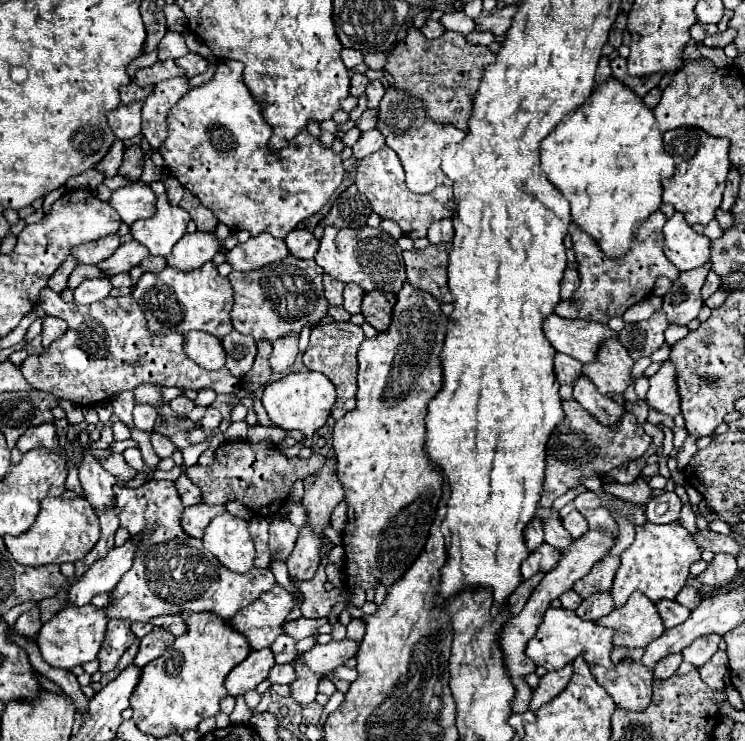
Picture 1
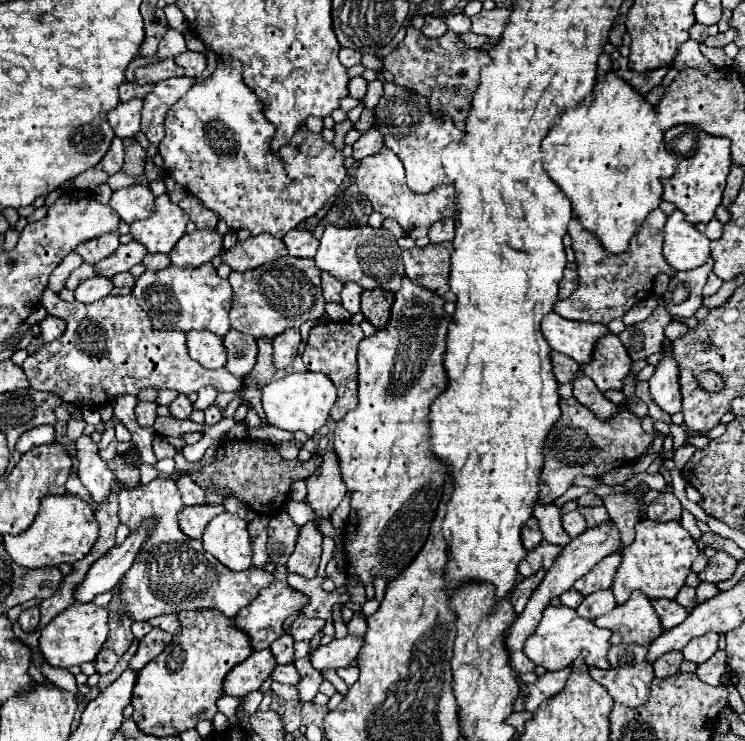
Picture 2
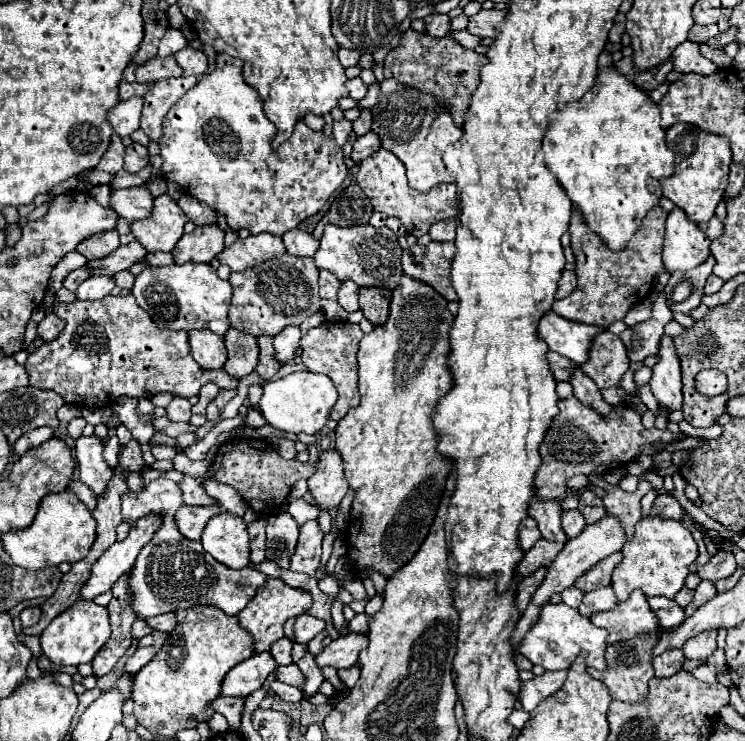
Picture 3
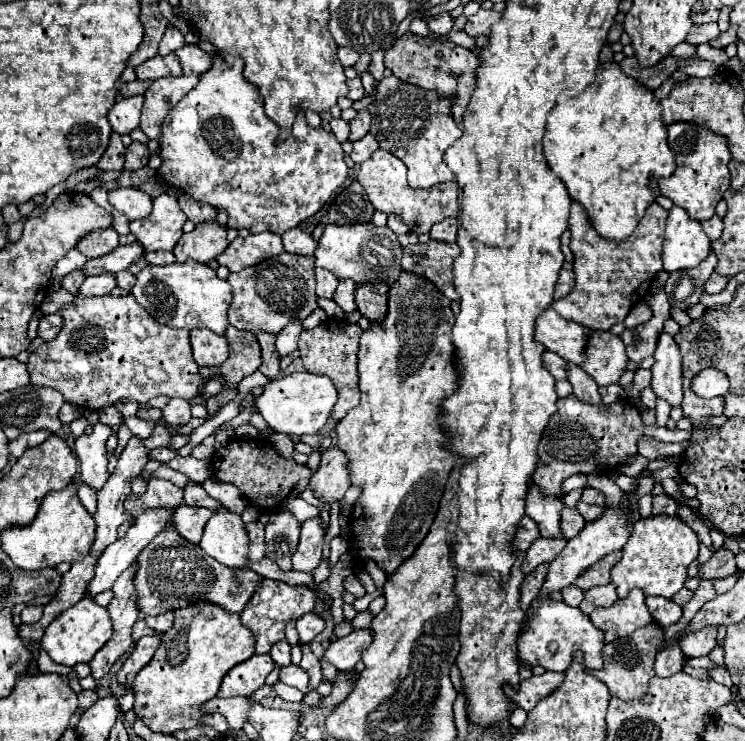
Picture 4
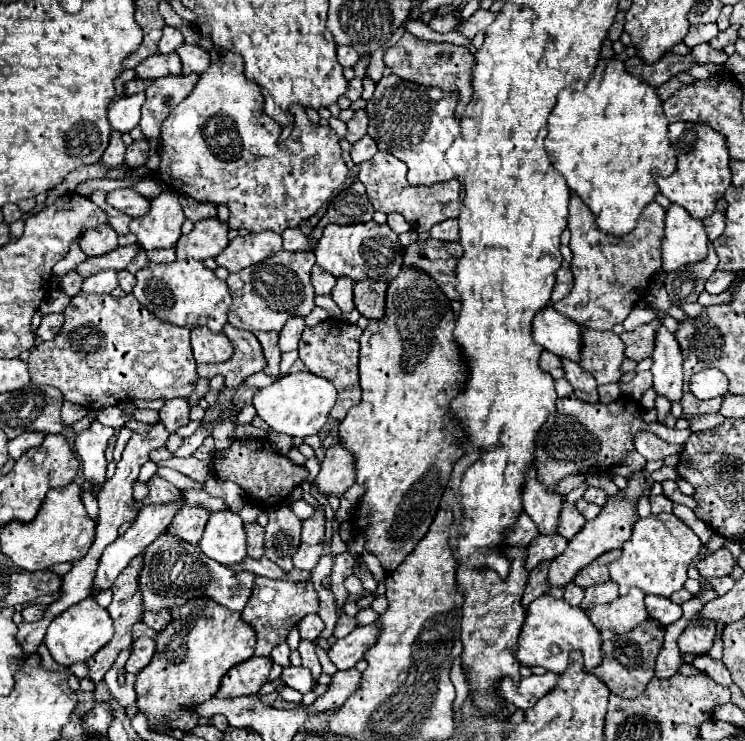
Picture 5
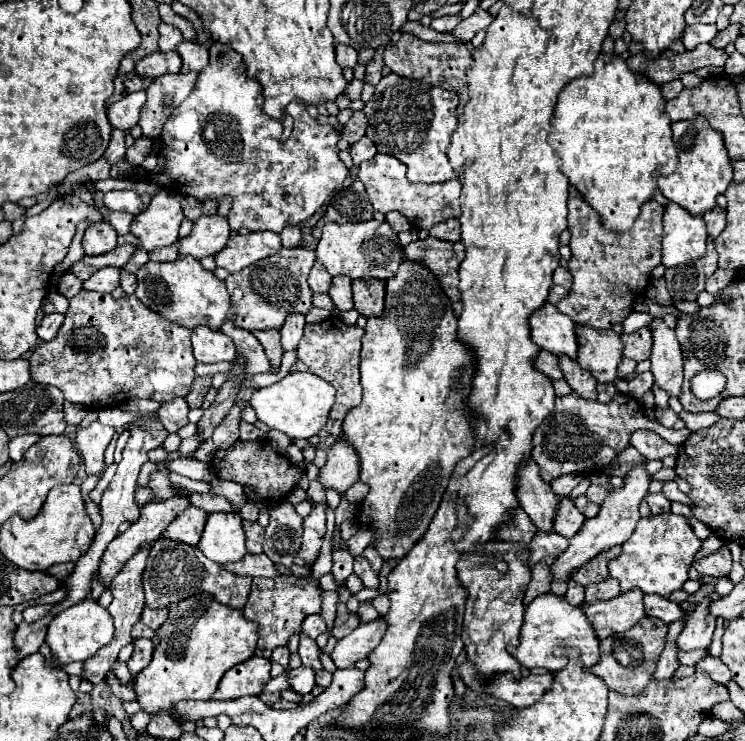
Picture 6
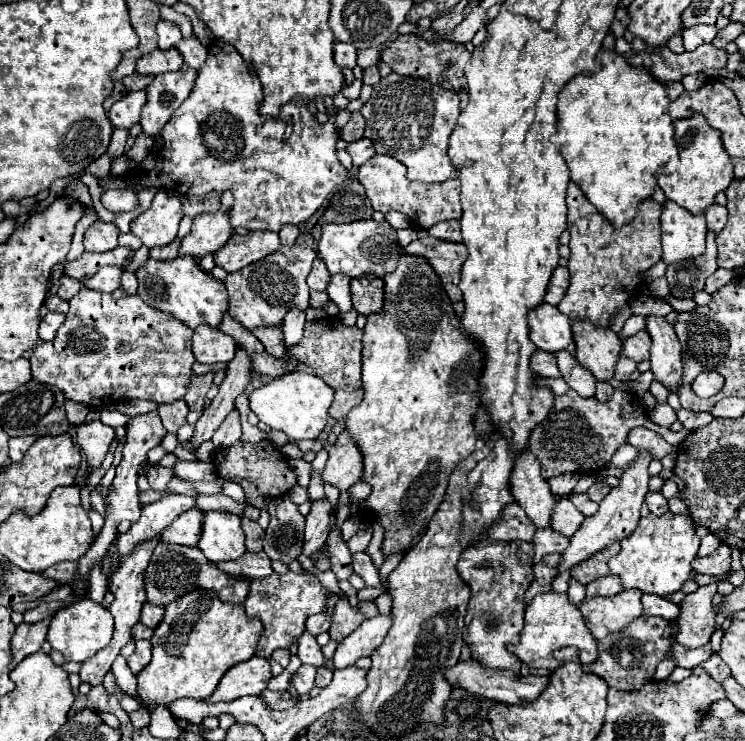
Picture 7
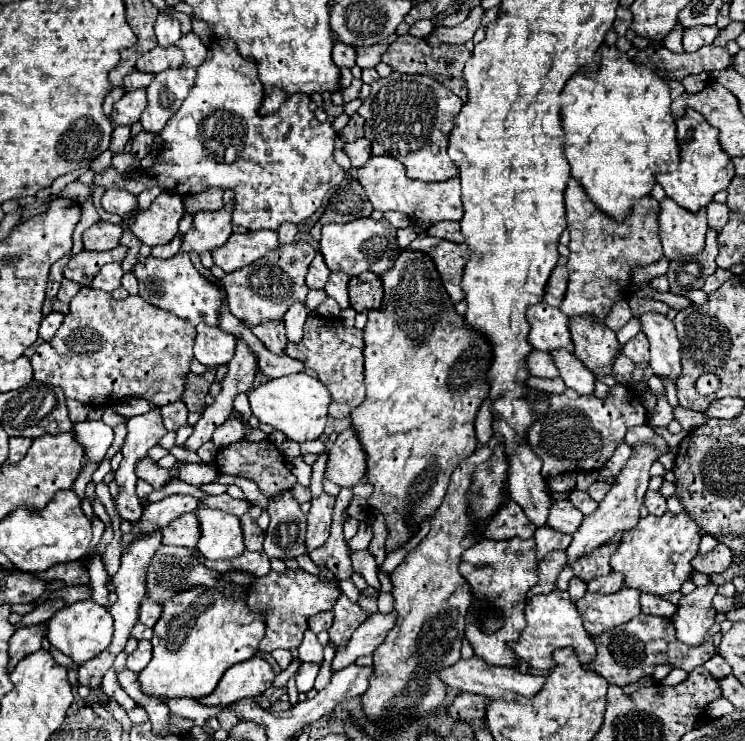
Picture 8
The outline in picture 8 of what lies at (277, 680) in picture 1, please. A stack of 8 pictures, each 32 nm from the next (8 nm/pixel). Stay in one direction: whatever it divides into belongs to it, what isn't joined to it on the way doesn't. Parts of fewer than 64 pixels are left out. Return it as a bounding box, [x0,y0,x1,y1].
[296,664,318,692]

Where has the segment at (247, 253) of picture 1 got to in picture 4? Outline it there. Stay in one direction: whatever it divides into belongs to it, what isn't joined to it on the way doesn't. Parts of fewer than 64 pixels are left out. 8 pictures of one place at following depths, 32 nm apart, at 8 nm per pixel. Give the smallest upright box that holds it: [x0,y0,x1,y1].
[216,232,284,272]

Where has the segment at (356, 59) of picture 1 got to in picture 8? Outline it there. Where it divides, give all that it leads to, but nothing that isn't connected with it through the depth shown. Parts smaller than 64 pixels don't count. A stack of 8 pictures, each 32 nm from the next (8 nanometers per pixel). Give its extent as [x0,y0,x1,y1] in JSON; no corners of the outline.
[332,42,356,68]

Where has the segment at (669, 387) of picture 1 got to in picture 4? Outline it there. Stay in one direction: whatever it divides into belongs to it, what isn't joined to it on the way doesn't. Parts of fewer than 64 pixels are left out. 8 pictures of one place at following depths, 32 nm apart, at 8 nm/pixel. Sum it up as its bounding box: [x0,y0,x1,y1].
[652,330,682,406]

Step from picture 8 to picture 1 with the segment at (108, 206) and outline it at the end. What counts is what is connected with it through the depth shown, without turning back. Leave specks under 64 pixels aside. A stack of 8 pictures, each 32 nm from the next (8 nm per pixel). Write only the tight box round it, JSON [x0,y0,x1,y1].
[112,182,156,226]

